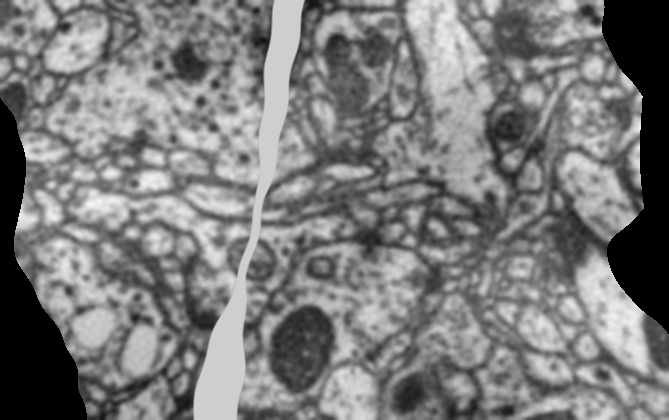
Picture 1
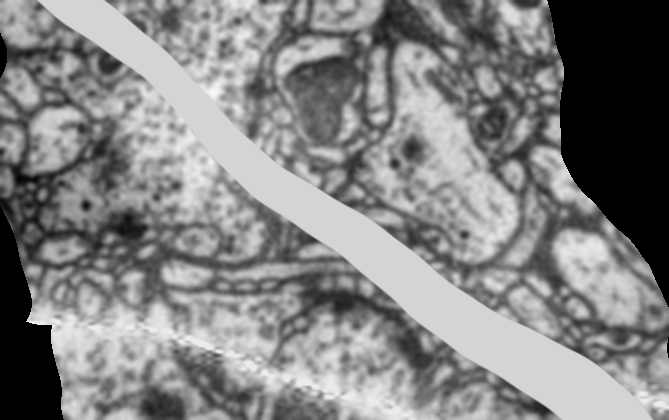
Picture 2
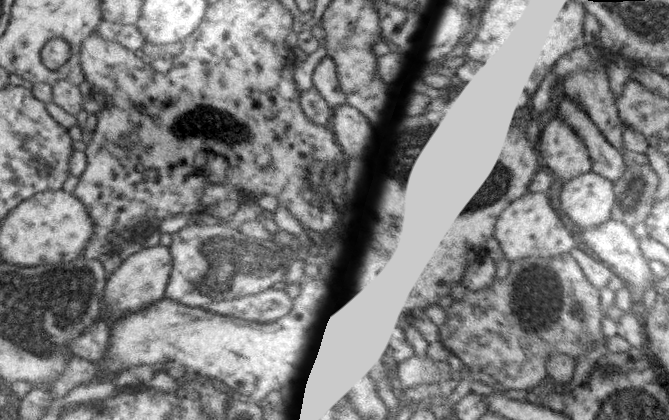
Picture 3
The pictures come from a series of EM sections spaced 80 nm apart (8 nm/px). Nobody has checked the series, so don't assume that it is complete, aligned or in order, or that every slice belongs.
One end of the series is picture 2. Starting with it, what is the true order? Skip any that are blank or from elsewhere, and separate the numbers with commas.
2, 1, 3

